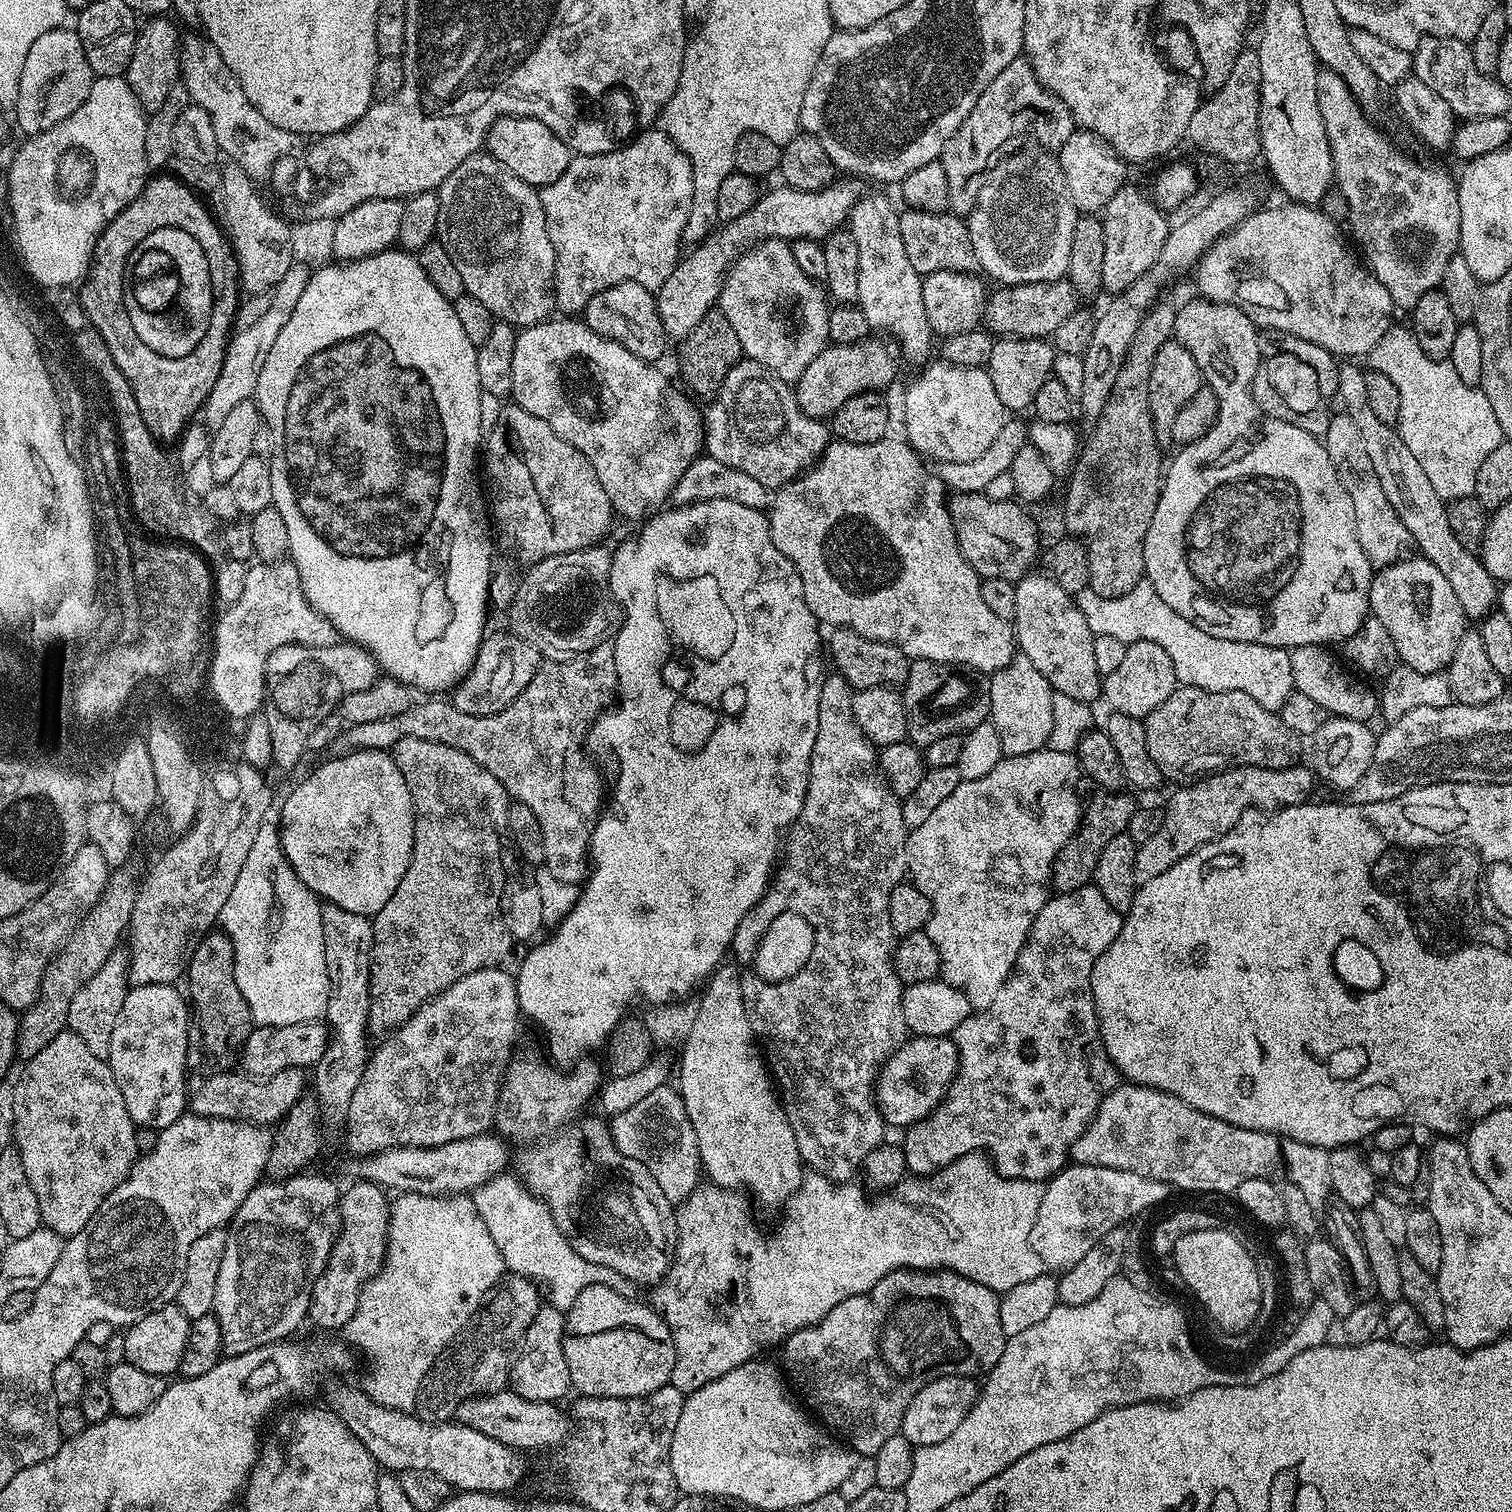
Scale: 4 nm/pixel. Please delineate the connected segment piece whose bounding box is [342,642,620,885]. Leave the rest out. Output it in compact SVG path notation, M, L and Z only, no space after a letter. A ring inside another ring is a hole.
M602 642L598 646L594 646L589 652L576 654L571 658L557 659L560 660L557 664L548 664L548 662L541 663L540 669L534 674L534 678L530 678L530 686L526 686L526 690L522 690L522 694L518 694L518 698L514 698L514 702L510 702L510 706L498 710L498 714L486 714L485 716L462 714L462 710L458 710L458 706L454 706L447 699L424 698L428 700L422 701L421 704L420 701L414 702L409 708L402 710L402 714L394 714L394 718L382 718L378 722L362 722L361 724L347 725L342 733L342 744L345 744L343 747L349 752L361 752L362 750L378 750L379 752L383 752L385 750L391 750L401 738L410 738L413 736L414 738L426 738L426 742L442 742L446 746L454 746L466 754L470 754L474 758L474 762L478 762L478 766L490 770L490 774L494 774L494 778L498 778L498 782L502 782L502 786L515 803L525 804L526 806L530 806L530 810L534 810L534 818L538 818L538 826L542 826L542 838L544 839L543 867L547 868L550 874L554 874L554 878L558 878L567 884L579 885L581 881L585 879L586 865L590 860L592 831L594 830L596 821L600 819L602 809L606 804L606 784L604 788L604 780L600 777L599 770L591 764L593 761L586 751L586 737L588 731L592 728L592 723L599 718L603 712L609 711L610 705L618 696L620 683L618 682L618 666L614 666L615 649L615 643Z

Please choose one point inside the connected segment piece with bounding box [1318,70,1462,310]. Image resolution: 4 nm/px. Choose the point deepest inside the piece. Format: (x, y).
(1405, 215)

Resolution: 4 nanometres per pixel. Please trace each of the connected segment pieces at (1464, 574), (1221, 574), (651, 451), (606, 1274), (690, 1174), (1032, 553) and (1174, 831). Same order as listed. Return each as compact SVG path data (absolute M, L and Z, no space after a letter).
M1344 362L1339 365L1338 396L1344 399L1343 411L1354 418L1358 425L1358 434L1362 434L1362 442L1370 453L1370 462L1374 462L1374 474L1378 474L1378 482L1382 482L1382 491L1386 493L1386 498L1390 498L1390 506L1394 506L1398 518L1402 518L1402 526L1410 530L1412 543L1419 555L1434 562L1434 566L1442 570L1446 582L1450 582L1454 595L1458 597L1458 606L1462 606L1465 617L1469 621L1479 622L1497 607L1498 581L1488 573L1477 553L1466 550L1466 546L1454 538L1446 501L1438 498L1434 485L1426 479L1418 458L1414 458L1406 442L1402 442L1399 431L1393 425L1381 422L1374 415L1374 410L1370 410L1370 402L1366 398L1365 369L1356 364L1359 363Z
M1195 298L1189 304L1179 305L1176 308L1176 330L1175 339L1182 342L1182 346L1186 346L1186 350L1190 350L1190 354L1194 354L1194 362L1198 362L1198 370L1200 371L1203 383L1210 389L1214 390L1214 394L1218 398L1218 416L1214 422L1214 426L1210 426L1210 430L1202 438L1198 438L1198 442L1193 444L1185 444L1179 449L1180 452L1172 460L1172 465L1167 465L1166 471L1162 476L1160 486L1160 497L1158 498L1158 506L1154 510L1154 518L1150 518L1150 530L1146 530L1146 542L1144 543L1144 575L1146 579L1154 586L1154 590L1158 594L1158 598L1162 598L1162 602L1166 602L1166 606L1170 606L1170 610L1174 610L1174 614L1182 614L1182 618L1186 618L1186 622L1194 622L1194 626L1198 626L1198 630L1206 630L1206 634L1214 634L1214 638L1226 638L1230 642L1254 642L1258 646L1274 646L1275 648L1287 648L1289 650L1298 646L1310 646L1311 644L1322 644L1325 646L1343 645L1344 641L1349 640L1354 633L1360 629L1365 620L1369 619L1370 609L1368 606L1368 595L1370 594L1370 582L1374 575L1374 569L1370 561L1366 558L1366 554L1362 550L1362 546L1358 542L1358 530L1354 526L1354 505L1350 502L1350 494L1346 494L1346 486L1342 486L1342 482L1338 478L1338 474L1334 470L1334 462L1330 462L1330 454L1326 454L1321 437L1306 434L1306 430L1298 430L1298 426L1294 426L1290 422L1282 422L1278 418L1270 418L1263 410L1261 410L1252 397L1252 374L1255 368L1260 365L1260 336L1258 332L1248 332L1252 320L1249 316L1238 310L1233 304L1215 304L1210 300L1208 308L1208 300L1203 298Z
M549 318L517 331L511 399L522 410L534 414L534 418L542 418L558 438L570 442L574 450L586 457L590 466L594 466L594 474L598 474L598 482L602 482L602 490L606 490L617 517L643 522L671 501L678 478L701 455L704 443L701 409L696 409L686 397L668 392L668 380L655 363L630 354L618 342L602 338L579 319L556 319Z
M501 1174L490 1178L475 1188L471 1198L490 1238L494 1238L494 1246L498 1246L498 1254L502 1254L505 1269L539 1285L551 1307L567 1310L574 1306L574 1298L591 1284L605 1284L623 1296L633 1295L631 1280L618 1278L616 1273L600 1268L594 1262L586 1262L586 1258L570 1246L566 1237L561 1236L547 1203L536 1197L521 1177Z
M665 1086L652 1091L635 1106L630 1106L630 1110L622 1110L622 1114L611 1117L610 1127L618 1150L650 1170L654 1182L662 1186L662 1194L666 1194L673 1206L683 1204L696 1191L702 1180L698 1138L675 1087Z
M958 492L948 500L948 513L954 526L962 558L970 562L981 578L1006 578L1020 582L1042 552L1036 524L1015 499L995 500L982 492Z
M1303 763L1291 764L1288 768L1263 768L1253 764L1241 764L1211 773L1185 783L1162 808L1162 826L1151 838L1139 845L1134 858L1134 882L1139 886L1158 878L1170 870L1174 862L1186 858L1204 844L1222 838L1242 818L1249 808L1258 808L1267 813L1277 808L1289 808L1305 803L1312 792L1314 773Z

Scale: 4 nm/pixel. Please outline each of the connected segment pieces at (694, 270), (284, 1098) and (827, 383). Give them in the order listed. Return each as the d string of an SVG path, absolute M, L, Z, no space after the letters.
M836 178L817 192L779 186L773 192L765 191L746 214L721 223L711 234L691 249L692 252L677 263L666 282L655 293L658 314L662 318L665 337L679 342L698 326L717 307L724 277L741 252L747 252L762 240L819 240L823 241L837 231L852 213L852 207L862 195L857 181Z
M287 1068L267 1078L255 1078L237 1072L218 1072L208 1077L191 1095L190 1108L195 1115L222 1117L243 1123L272 1126L279 1123L305 1092L306 1074L303 1069Z
M869 338L859 344L829 343L827 348L820 351L818 358L802 370L802 378L795 381L794 391L800 411L808 416L831 418L843 404L850 402L850 398L890 387L896 380L898 356L887 339L876 339L880 340Z

